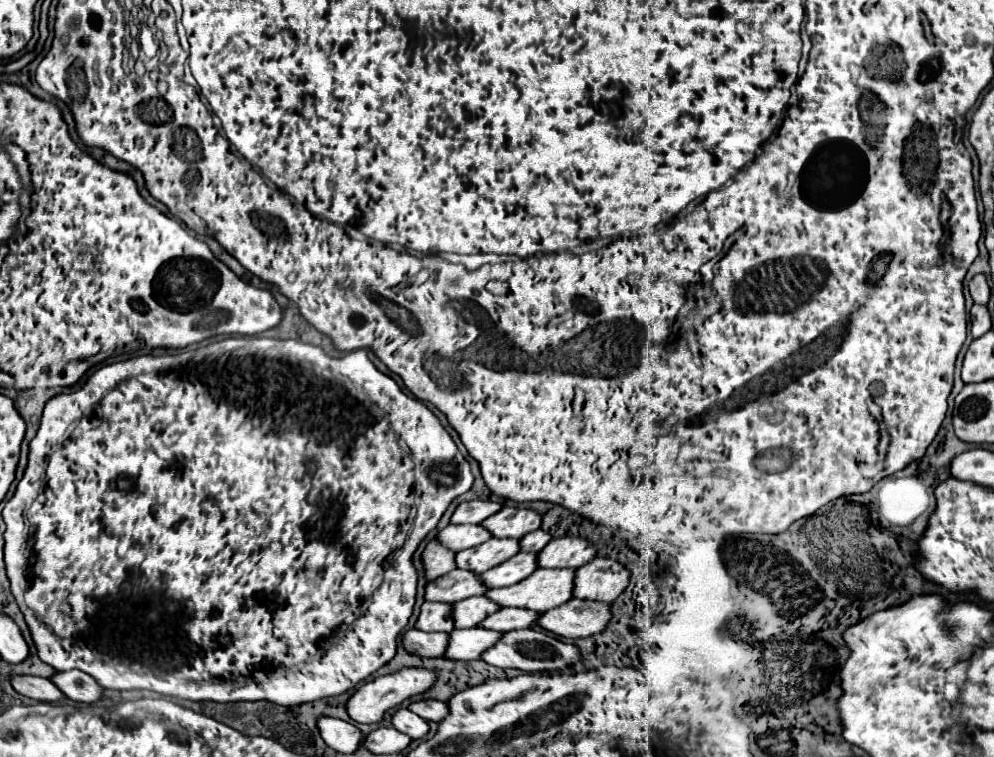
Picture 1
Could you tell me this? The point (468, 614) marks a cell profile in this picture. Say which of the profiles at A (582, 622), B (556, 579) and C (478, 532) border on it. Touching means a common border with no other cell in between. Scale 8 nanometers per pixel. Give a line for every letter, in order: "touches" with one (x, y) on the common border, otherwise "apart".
A: apart
B: touches (492, 602)
C: apart

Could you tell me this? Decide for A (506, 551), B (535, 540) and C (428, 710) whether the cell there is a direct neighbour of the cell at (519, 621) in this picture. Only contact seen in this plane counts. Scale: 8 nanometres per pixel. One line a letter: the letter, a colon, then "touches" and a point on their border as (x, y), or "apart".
A: apart
B: apart
C: apart

